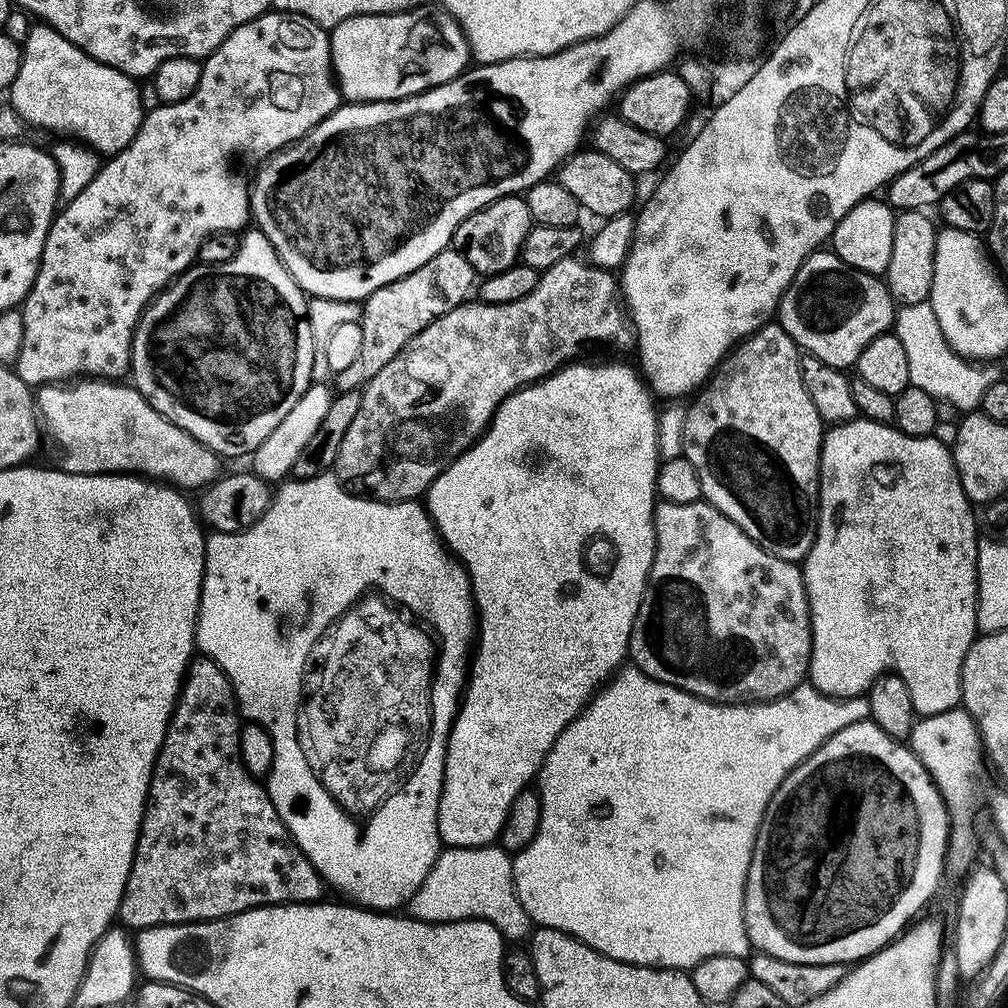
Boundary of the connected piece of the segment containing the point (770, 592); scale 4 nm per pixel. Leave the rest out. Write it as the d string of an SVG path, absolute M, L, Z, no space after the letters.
M668 498L657 503L653 514L656 531L656 553L652 568L649 570L640 609L633 622L632 636L629 638L629 657L634 658L635 667L641 668L647 676L653 676L664 684L680 688L699 700L711 700L714 704L754 704L765 700L777 700L786 696L805 683L808 676L808 663L812 657L812 623L808 613L808 595L804 589L804 573L791 560L783 560L767 552L758 542L749 538L740 525L727 512L707 504L704 498L688 498L681 502L676 498Z

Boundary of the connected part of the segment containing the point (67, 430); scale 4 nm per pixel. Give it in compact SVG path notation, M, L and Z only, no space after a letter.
M80 378L75 382L53 382L35 389L34 408L39 423L47 439L49 436L60 447L59 467L77 474L139 474L181 490L200 490L217 479L221 457L202 446L198 438L186 434L186 430L174 426L174 422L162 418L141 392L125 384L108 378Z

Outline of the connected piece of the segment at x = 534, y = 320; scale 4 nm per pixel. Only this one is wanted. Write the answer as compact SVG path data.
M573 254L554 262L554 266L550 266L545 272L540 273L538 286L534 290L530 290L530 294L526 294L526 298L518 298L518 302L482 304L479 299L472 298L463 304L459 304L454 310L442 314L442 318L430 322L430 326L426 326L426 330L419 332L405 346L403 352L399 352L387 366L382 366L382 370L378 370L378 374L374 374L374 378L370 378L370 382L365 384L360 392L358 414L354 414L354 420L350 422L350 426L342 438L342 446L338 450L334 465L339 479L344 482L361 480L369 488L367 491L378 500L395 502L398 500L416 500L423 497L434 482L434 478L438 478L438 474L442 474L444 468L448 467L453 460L458 459L466 449L472 447L484 435L484 430L488 427L492 415L496 413L496 407L506 397L511 396L520 388L526 388L529 384L543 380L550 373L563 368L565 364L575 361L579 357L576 355L587 344L605 344L606 347L613 348L616 352L628 352L631 348L633 351L636 344L636 330L633 328L632 321L626 311L617 277L609 269L600 268L597 264L584 258L579 260L578 257L579 255Z

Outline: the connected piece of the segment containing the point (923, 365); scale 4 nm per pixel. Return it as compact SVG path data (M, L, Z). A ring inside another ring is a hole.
M929 301L903 305L898 311L894 331L909 359L910 385L924 390L939 403L962 414L977 411L986 390L1005 377L998 362L973 362L958 355L942 334L937 315Z

